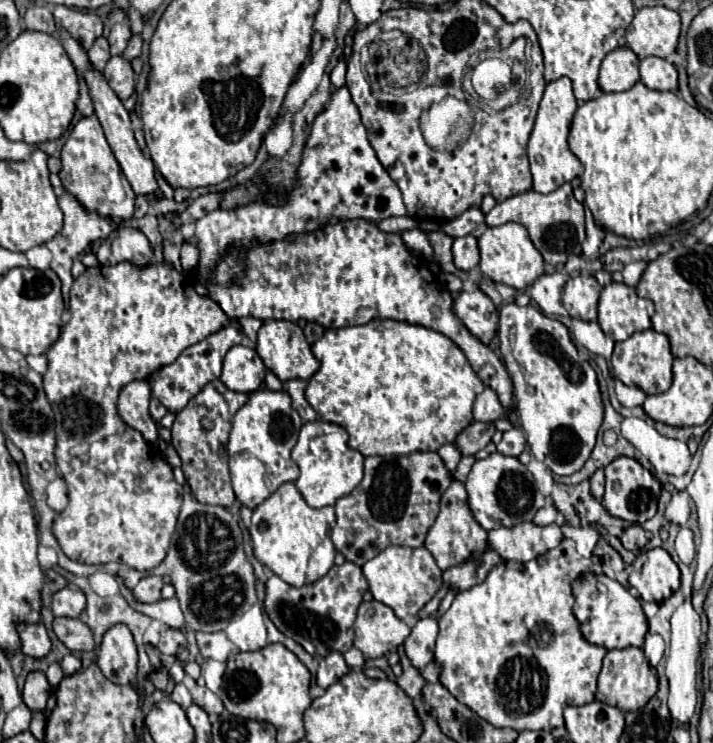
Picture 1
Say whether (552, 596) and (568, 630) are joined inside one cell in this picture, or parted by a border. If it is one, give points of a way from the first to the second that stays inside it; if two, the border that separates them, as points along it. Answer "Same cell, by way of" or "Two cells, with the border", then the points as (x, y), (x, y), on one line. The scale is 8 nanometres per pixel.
Same cell, by way of (547, 614)

